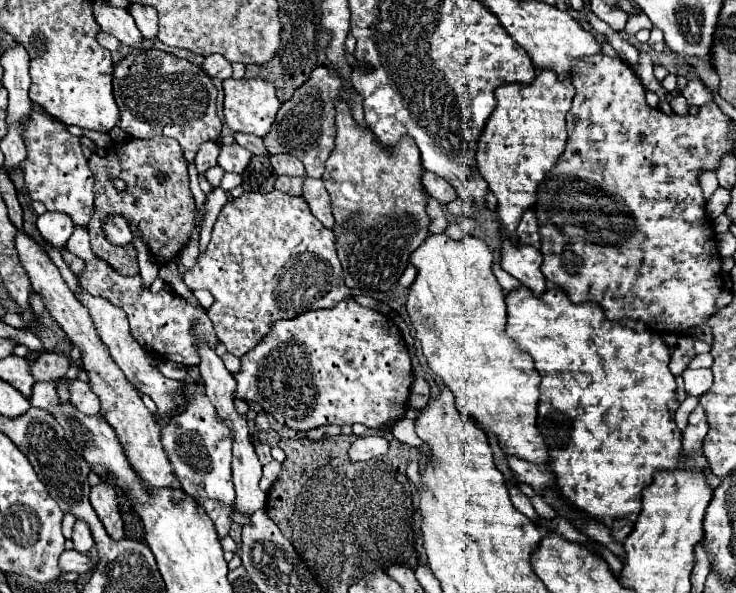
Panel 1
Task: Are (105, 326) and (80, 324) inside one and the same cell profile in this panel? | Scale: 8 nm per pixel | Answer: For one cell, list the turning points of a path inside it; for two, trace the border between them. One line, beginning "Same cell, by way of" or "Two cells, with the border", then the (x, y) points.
Two cells, with the border (76, 296), (78, 301), (84, 307), (87, 307), (96, 333), (107, 347), (110, 357), (124, 372), (126, 379), (141, 394)

